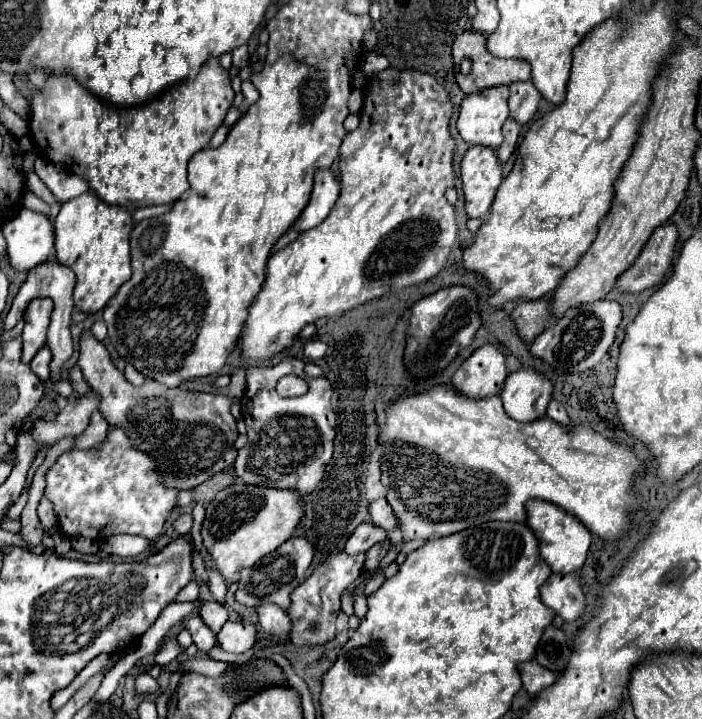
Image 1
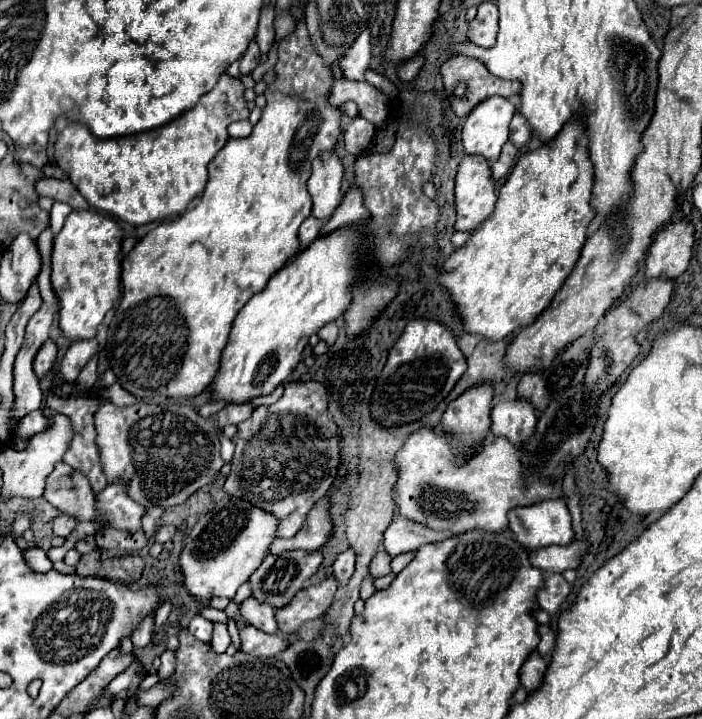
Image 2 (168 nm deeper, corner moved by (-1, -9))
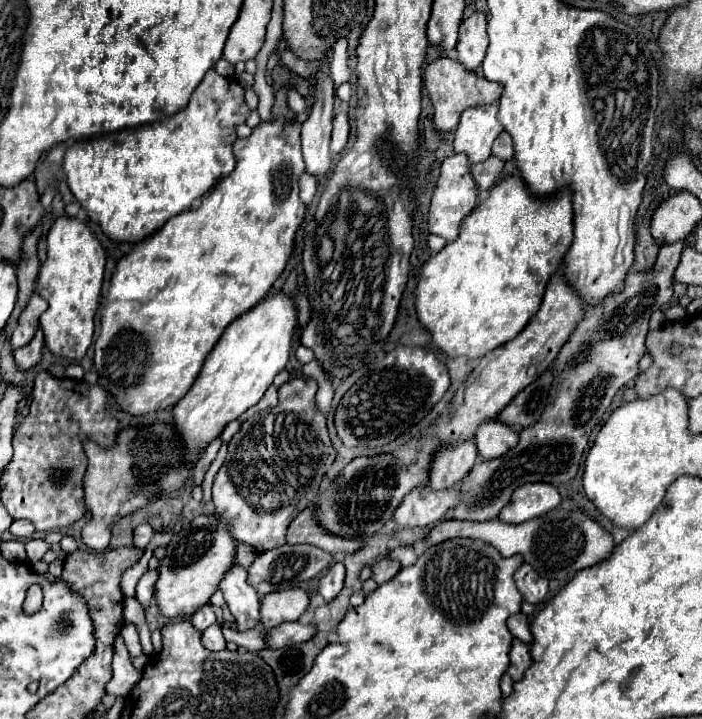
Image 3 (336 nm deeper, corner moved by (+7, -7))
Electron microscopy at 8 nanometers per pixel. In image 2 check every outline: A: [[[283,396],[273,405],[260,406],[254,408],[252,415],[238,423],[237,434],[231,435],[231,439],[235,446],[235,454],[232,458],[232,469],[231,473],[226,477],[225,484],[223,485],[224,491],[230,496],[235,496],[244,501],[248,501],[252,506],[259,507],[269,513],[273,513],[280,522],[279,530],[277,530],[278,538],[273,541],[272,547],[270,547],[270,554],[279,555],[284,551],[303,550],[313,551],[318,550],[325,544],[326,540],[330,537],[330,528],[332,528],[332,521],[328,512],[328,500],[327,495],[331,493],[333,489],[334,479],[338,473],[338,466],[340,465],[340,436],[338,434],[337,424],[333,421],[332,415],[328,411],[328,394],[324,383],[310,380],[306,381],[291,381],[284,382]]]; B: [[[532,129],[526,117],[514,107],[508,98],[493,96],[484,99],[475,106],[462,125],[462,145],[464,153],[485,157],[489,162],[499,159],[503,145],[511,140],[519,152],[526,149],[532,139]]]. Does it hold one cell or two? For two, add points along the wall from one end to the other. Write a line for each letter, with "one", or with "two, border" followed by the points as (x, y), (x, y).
A: two, border (326, 498), (322, 497), (311, 508), (303, 525), (295, 534), (289, 537), (278, 538)
B: two, border (517, 109), (512, 114), (509, 123), (509, 139)

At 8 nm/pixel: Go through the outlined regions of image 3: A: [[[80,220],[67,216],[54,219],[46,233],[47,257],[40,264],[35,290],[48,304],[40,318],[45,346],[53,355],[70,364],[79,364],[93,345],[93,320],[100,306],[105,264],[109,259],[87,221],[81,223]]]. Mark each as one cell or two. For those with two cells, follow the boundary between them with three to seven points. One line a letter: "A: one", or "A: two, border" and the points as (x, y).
A: one

